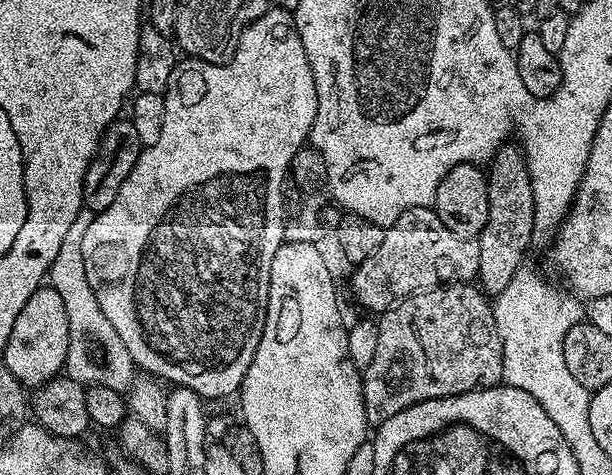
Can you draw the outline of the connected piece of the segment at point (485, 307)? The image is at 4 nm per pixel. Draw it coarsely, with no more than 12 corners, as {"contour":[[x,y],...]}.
{"contour":[[473,284],[381,314],[362,373],[372,427],[491,389],[502,344]]}

